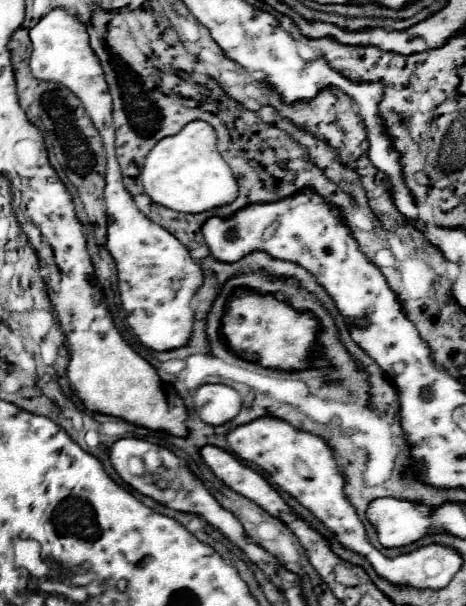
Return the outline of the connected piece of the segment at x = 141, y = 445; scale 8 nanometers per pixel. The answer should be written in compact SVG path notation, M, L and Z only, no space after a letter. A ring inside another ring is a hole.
M120 439L110 447L110 461L120 477L124 477L124 471L128 471L128 459L142 457L152 449L154 445L144 439Z

